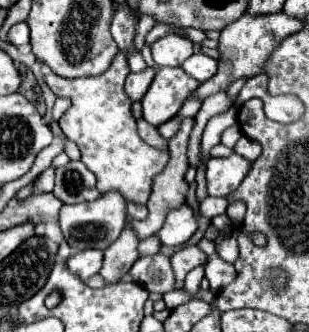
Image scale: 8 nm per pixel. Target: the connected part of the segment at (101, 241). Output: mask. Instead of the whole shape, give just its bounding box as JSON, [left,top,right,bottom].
[59,192,127,252]

